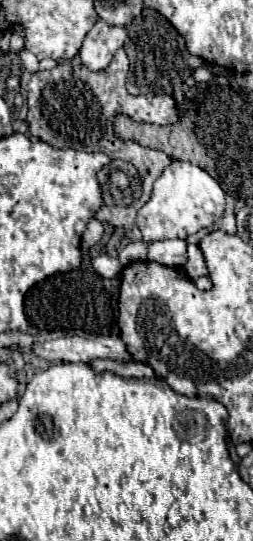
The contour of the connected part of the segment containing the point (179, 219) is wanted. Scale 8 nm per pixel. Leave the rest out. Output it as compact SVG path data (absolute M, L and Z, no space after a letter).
M172 161L170 167L154 181L150 201L138 211L136 225L142 231L142 239L126 245L119 253L119 261L126 267L130 263L147 261L146 241L164 241L164 239L186 239L188 235L200 231L202 227L210 227L216 219L224 215L226 195L218 181L210 177L204 169L186 163Z

